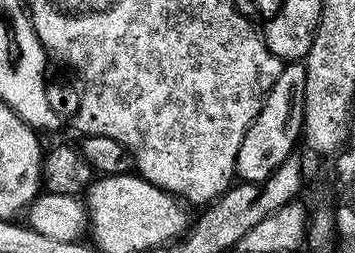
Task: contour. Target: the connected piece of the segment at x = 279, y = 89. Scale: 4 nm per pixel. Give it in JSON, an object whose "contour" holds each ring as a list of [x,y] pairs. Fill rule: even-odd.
{"contour":[[[289,61],[284,64],[275,77],[275,85],[267,93],[255,121],[243,133],[239,153],[235,157],[235,175],[242,183],[265,183],[294,154],[299,147],[305,129],[305,86],[307,73],[301,61]]]}

